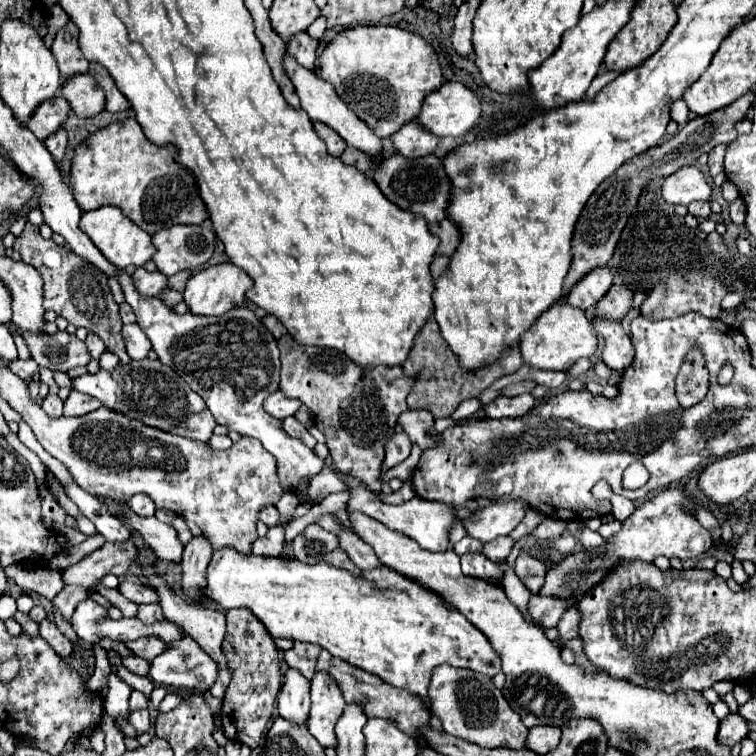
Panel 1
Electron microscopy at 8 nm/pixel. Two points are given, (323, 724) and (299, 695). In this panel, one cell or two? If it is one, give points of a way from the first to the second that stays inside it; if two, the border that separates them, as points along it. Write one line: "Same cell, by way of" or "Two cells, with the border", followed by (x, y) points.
Two cells, with the border (305, 724), (309, 717), (309, 710), (311, 705), (311, 681)

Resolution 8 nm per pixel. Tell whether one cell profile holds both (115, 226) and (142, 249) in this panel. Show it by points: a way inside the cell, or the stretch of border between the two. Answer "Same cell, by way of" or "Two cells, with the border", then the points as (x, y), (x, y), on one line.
Same cell, by way of (142, 243)

